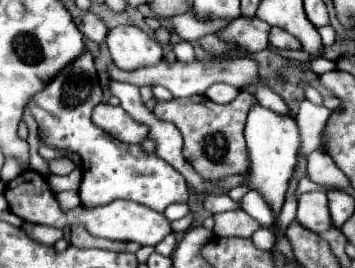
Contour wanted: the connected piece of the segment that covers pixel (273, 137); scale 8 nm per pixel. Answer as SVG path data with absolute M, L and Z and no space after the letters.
M255 105L247 119L245 139L247 139L249 159L251 159L251 173L243 185L257 191L269 203L277 219L285 203L287 185L289 185L289 179L293 177L293 171L297 165L297 151L301 147L297 123L293 117L283 117L283 115L273 113L271 109Z

